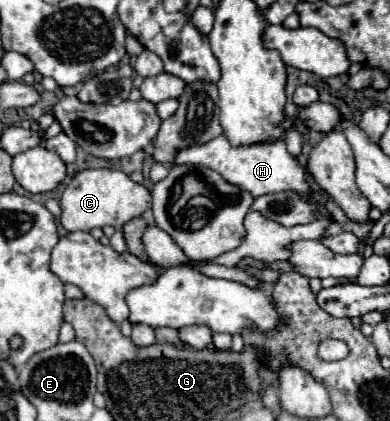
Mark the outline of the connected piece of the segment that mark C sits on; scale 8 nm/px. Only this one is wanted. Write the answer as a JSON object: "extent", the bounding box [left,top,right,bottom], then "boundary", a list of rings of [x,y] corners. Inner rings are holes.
{"extent":[59,169,151,231],"boundary":[[[87,169],[71,179],[59,203],[63,207],[59,221],[67,231],[91,231],[105,225],[121,229],[127,221],[141,217],[149,209],[151,193],[145,185],[131,181],[129,175],[119,169]]]}

